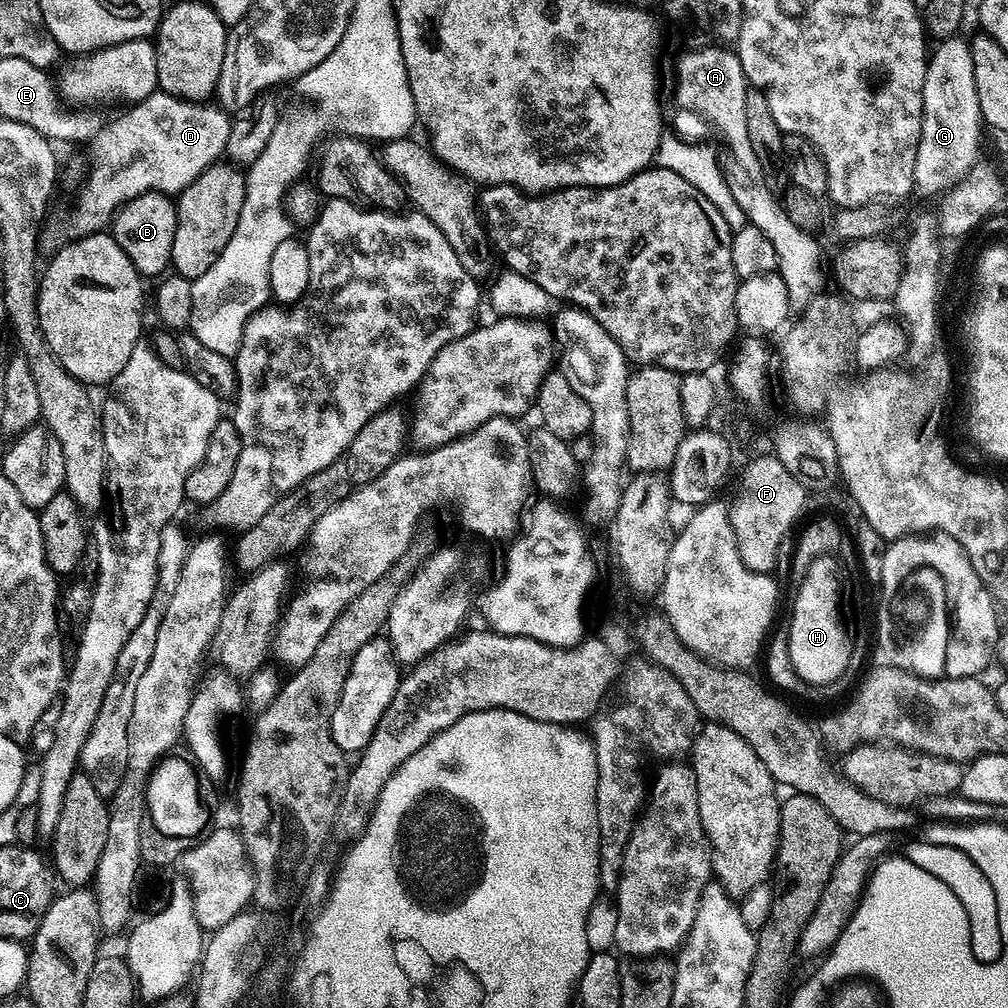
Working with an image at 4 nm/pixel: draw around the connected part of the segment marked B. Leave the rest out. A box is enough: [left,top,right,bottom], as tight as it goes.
[110,192,176,278]

